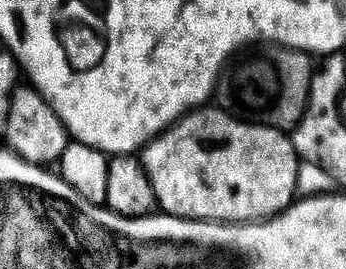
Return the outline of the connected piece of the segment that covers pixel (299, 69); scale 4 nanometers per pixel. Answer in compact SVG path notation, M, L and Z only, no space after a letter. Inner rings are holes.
M269 48L266 54L257 54L249 58L233 74L233 102L242 110L246 119L262 126L273 126L276 130L292 132L303 120L305 109L311 96L311 84L315 73L315 62L304 50L288 48Z

